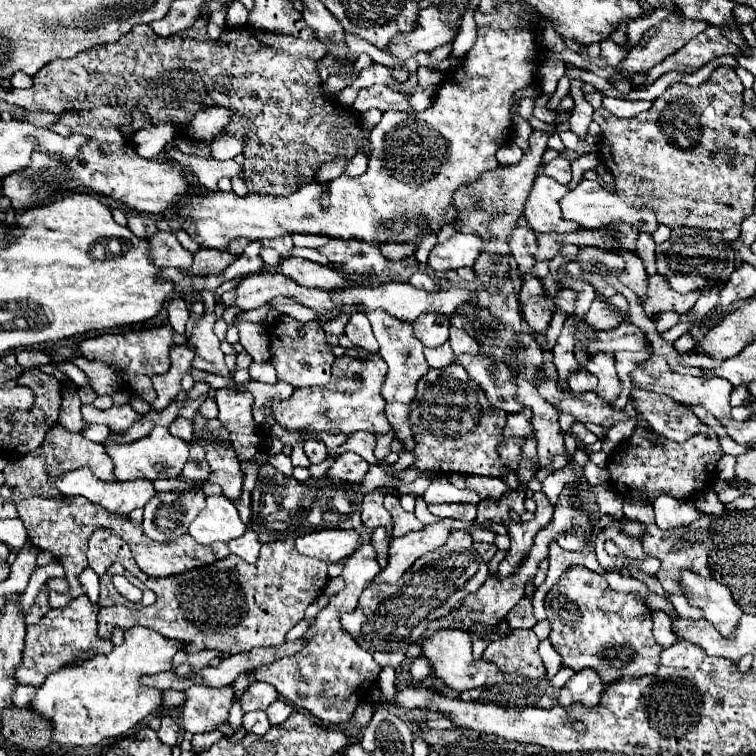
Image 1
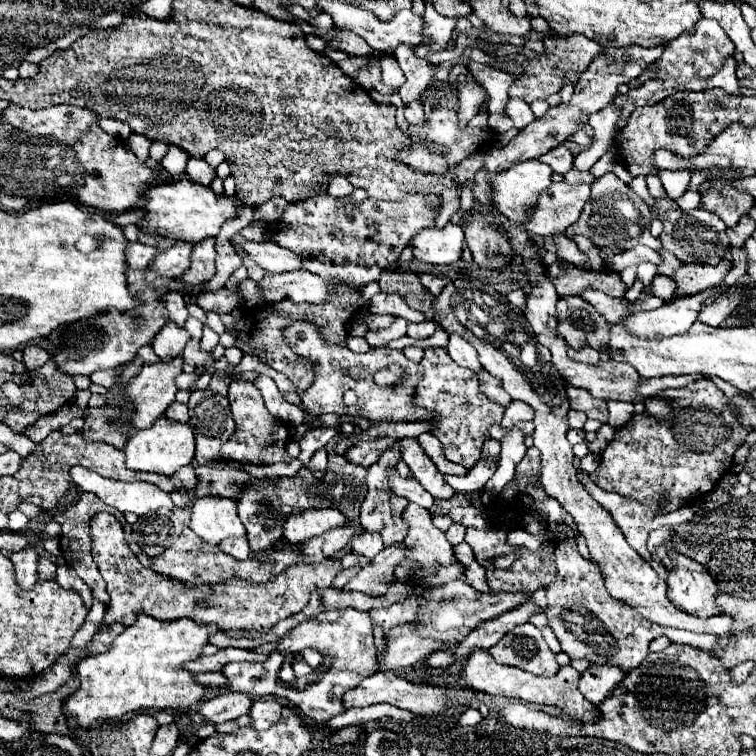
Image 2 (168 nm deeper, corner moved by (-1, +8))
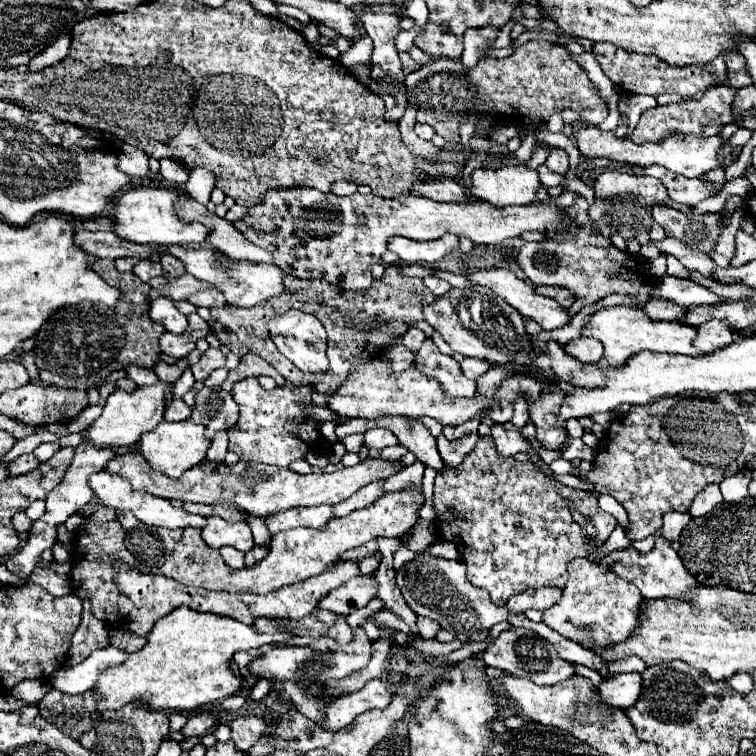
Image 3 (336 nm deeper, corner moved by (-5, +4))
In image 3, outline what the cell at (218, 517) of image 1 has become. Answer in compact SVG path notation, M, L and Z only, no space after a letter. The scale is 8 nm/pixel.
M213 515L207 519L207 525L203 527L201 537L213 549L221 549L225 545L231 545L231 547L247 553L255 545L251 529L245 521L229 523L229 521L225 521L221 517L213 517Z

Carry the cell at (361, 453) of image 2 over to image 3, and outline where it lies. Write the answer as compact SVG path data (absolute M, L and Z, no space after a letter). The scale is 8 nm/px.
M369 429L365 433L365 447L367 449L385 449L385 447L391 447L391 445L397 445L399 441L395 439L395 435L389 431L389 429Z

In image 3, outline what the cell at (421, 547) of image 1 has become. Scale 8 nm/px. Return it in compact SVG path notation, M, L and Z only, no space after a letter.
M357 575L349 583L333 589L319 601L319 609L327 609L339 615L349 615L365 607L377 595L377 579L373 575Z

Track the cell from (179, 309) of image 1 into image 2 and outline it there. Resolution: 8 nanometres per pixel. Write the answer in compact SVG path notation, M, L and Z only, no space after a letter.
M169 291L169 293L165 293L163 303L165 303L165 309L167 309L167 313L169 313L169 319L171 319L177 327L183 327L183 323L185 323L187 317L189 317L189 311L187 311L187 307L185 307L185 301L183 301L181 293L179 293L179 291Z

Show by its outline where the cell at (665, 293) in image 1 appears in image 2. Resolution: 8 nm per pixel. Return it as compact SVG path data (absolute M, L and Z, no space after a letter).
M721 259L721 263L715 267L707 263L685 265L685 283L681 283L679 295L683 297L683 295L691 295L693 291L703 291L703 289L721 285L731 267L733 263L727 259Z

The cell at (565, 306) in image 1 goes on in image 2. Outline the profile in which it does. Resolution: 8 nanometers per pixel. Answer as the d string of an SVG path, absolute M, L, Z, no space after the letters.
M593 289L585 291L585 295L581 295L581 297L587 303L591 303L609 323L623 323L629 315L633 315L633 311L631 311L633 303L629 303L625 299L613 299L609 295L605 295L601 291L593 291Z

